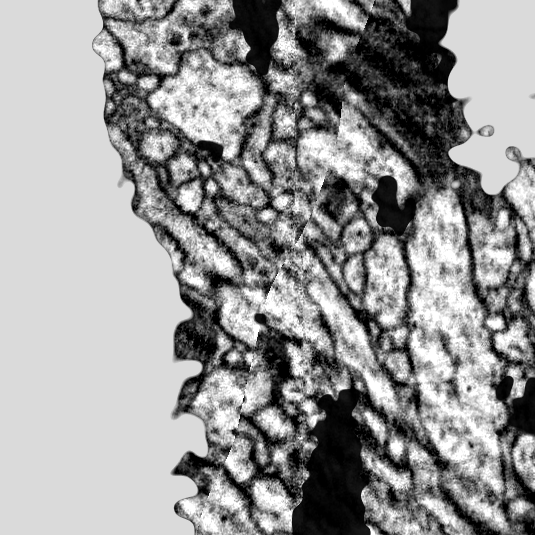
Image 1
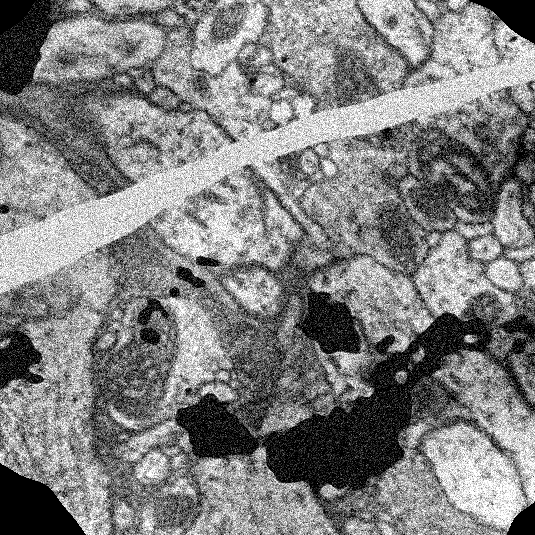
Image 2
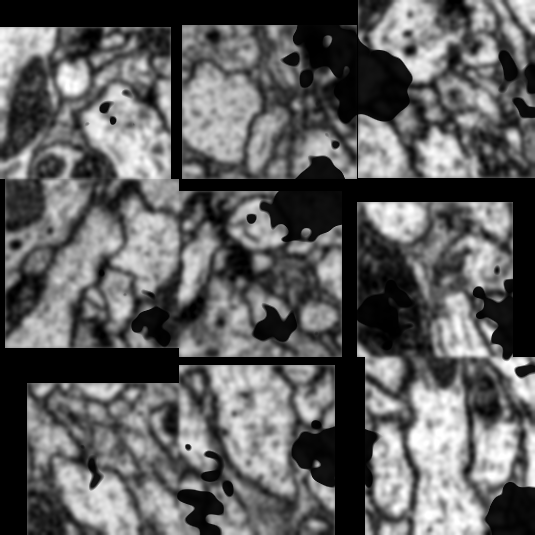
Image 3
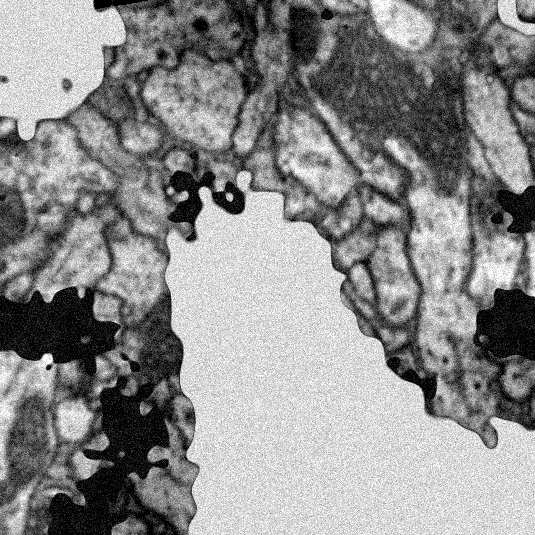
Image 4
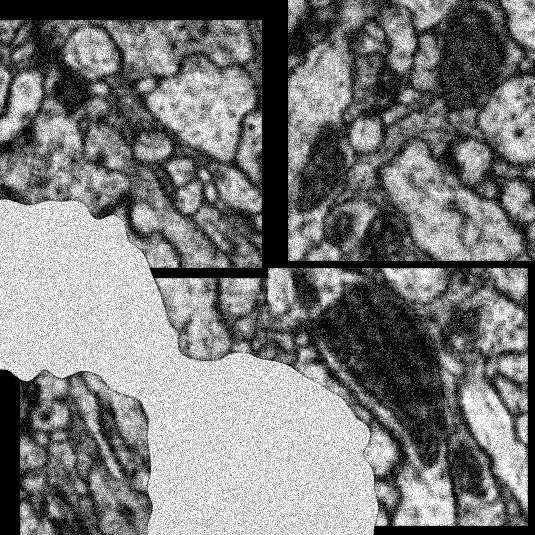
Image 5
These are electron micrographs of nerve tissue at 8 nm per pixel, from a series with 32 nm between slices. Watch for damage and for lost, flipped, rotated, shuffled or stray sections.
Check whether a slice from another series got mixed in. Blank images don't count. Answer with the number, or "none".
2

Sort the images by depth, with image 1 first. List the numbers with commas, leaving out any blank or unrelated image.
1, 5, 3, 4

